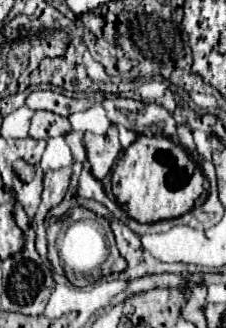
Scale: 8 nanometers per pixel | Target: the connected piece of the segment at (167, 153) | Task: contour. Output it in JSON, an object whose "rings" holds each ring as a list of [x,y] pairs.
{"rings":[[[137,135],[135,143],[123,151],[113,169],[113,195],[119,207],[139,223],[159,223],[177,219],[189,209],[205,191],[205,175],[191,161],[187,151],[167,137]]]}

